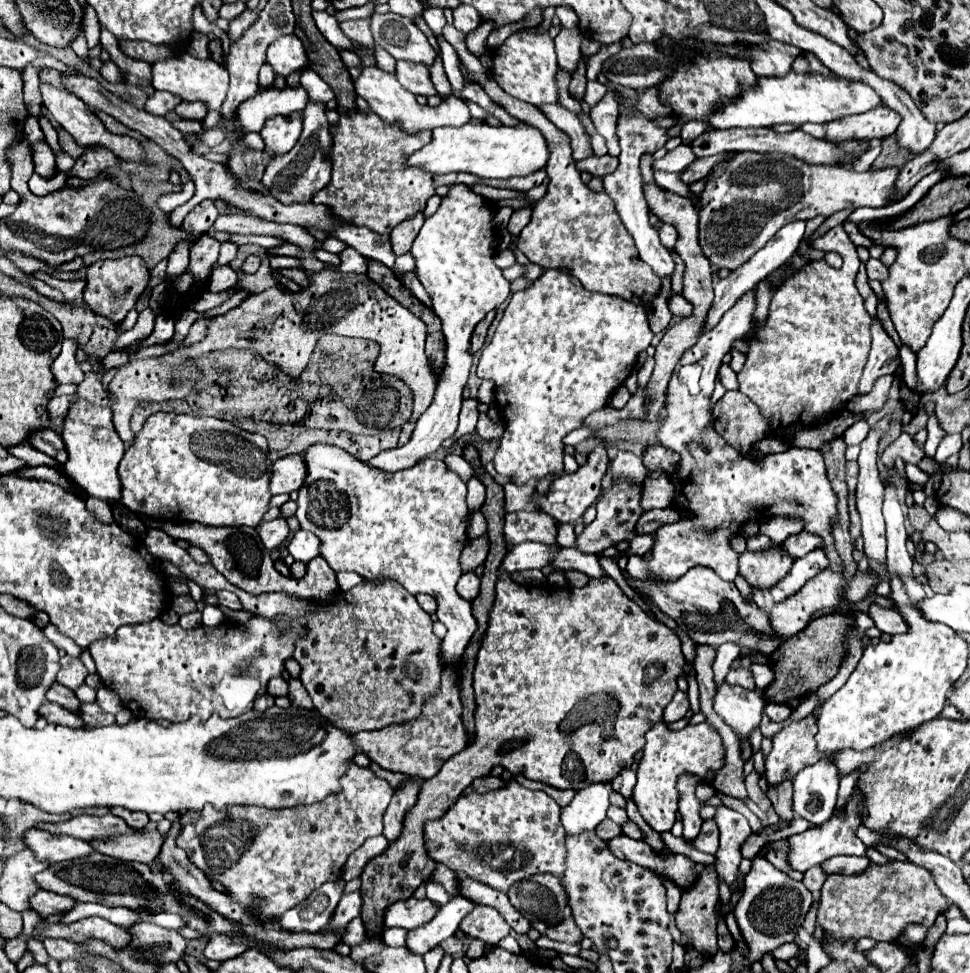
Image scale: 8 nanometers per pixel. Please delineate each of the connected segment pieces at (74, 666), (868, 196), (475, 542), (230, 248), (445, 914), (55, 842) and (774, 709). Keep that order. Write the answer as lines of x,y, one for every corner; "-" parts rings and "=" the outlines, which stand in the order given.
62,656
60,658
60,672
56,676
56,680
64,686
68,686
70,690
78,688
80,684
84,684
84,678
88,676
86,666
80,662
80,658
72,658
72,656
=
736,152
724,162
716,164
708,172
708,182
698,194
700,212
698,212
698,240
704,256
714,268
736,270
746,260
750,260
784,224
794,220
808,220
818,214
830,216
842,208
880,208
888,204
888,196
894,190
894,180
898,168
882,168
870,172
854,172
852,168
826,166
826,164
806,164
794,156
784,156
780,152
=
480,536
480,538
472,538
470,544
466,544
460,564
462,570
476,570
476,566
484,564
484,558
488,554
488,538
=
224,242
224,244
222,244
222,248
220,248
218,262
214,264
214,268
216,268
216,266
224,266
224,264
228,264
230,260
234,260
236,250
238,250
238,246
236,246
236,244
232,244
232,242
=
464,896
452,898
446,906
442,906
438,910
438,914
432,918
432,922
410,930
404,946
408,948
410,954
418,954
418,956
426,954
428,950
438,946
448,936
454,936
458,924
474,906
476,904
=
38,828
26,830
22,842
26,844
26,848
34,852
36,860
44,860
46,864
64,862
94,852
92,846
86,844
84,840
76,840
70,836
56,836
=
766,704
766,714
768,714
770,720
774,720
774,722
784,722
784,720
788,720
792,712
794,712
794,708
790,708
788,704

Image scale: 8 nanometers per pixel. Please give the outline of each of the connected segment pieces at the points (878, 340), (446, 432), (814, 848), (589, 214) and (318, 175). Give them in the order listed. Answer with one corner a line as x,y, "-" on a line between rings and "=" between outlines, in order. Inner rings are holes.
874,318
874,322
872,322
872,350
870,350
870,358
868,358
862,378
860,378
858,396
868,394
880,376
894,374
894,370
898,366
900,366
898,348
894,346
892,338
884,332
880,320
=
454,184
448,196
442,198
440,208
424,220
410,252
416,260
416,276
432,298
432,310
442,320
446,340
446,360
434,392
434,400
426,412
420,414
414,434
408,444
376,454
368,464
382,472
400,472
410,468
420,458
436,452
444,440
454,436
458,428
458,414
462,404
462,390
466,386
472,354
472,330
490,310
496,310
510,296
510,282
504,280
500,268
494,264
496,250
492,242
498,238
494,226
494,208
480,194
474,194
466,184
=
858,792
852,794
848,806
846,806
846,812
844,814
836,814
832,816
828,822
824,822
822,826
814,826
810,830
806,830
804,834
796,834
796,836
790,836
788,838
788,850
786,850
786,860
788,860
788,866
792,870
798,870
798,872
806,872
808,868
816,866
816,864
822,864
824,860
832,858
832,856
838,856
838,854
850,854
850,856
866,856
866,846
856,838
856,828
862,824
862,814
864,814
864,808
862,808
862,796
=
460,62
460,70
466,82
476,82
482,86
482,90
490,96
492,102
500,104
510,116
518,118
520,122
536,126
548,140
550,146
550,158
546,164
548,174
548,186
546,196
540,198
532,206
530,222
524,226
520,236
516,238
516,248
534,264
540,268
556,268
562,272
568,272
570,276
576,276
584,288
600,294
616,294
620,298
626,298
628,302
648,306
650,300
660,290
660,278
648,268
636,254
636,246
628,230
624,228
612,198
606,192
592,192
582,180
580,172
576,170
572,162
572,150
568,136
558,130
548,118
534,108
532,104
524,104
520,100
512,100
506,92
500,92
500,86
490,76
474,74
464,68
=
308,102
306,110
302,112
302,134
292,152
288,156
276,156
266,166
262,184
270,190
270,194
280,200
282,204
302,202
308,204
312,194
322,190
330,182
330,154
332,138
328,134
328,120
326,120
326,104
324,102

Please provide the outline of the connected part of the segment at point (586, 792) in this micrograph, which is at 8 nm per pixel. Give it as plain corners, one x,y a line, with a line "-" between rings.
606,782
588,784
588,788
576,790
572,802
562,808
562,824
568,834
594,830
604,818
610,806
610,788

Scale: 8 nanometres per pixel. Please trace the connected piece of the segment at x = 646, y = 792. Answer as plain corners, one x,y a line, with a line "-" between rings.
666,722
652,724
652,728
646,732
646,746
644,756
638,762
638,782
634,786
634,802
638,806
638,812
642,818
650,824
652,830
658,834
668,832
676,822
678,812
678,800
680,792
676,788
676,782
682,774
698,776
698,780
704,780
704,776
710,772
718,772
726,764
726,748
722,742
722,736
714,726
708,722
702,724
688,724
682,730
668,728

